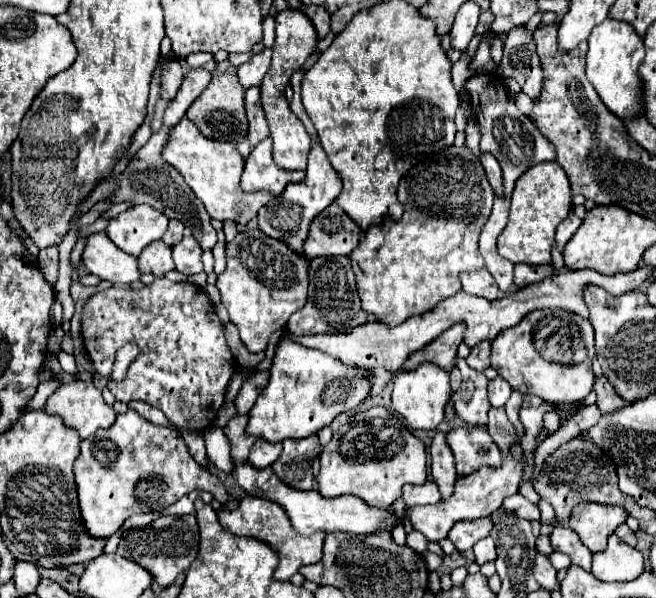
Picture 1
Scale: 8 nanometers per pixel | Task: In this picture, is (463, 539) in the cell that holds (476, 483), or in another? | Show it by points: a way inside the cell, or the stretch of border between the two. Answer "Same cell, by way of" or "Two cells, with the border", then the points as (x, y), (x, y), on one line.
Two cells, with the border (448, 537), (451, 528), (456, 523), (459, 523), (461, 520), (476, 520), (479, 518), (491, 517)

